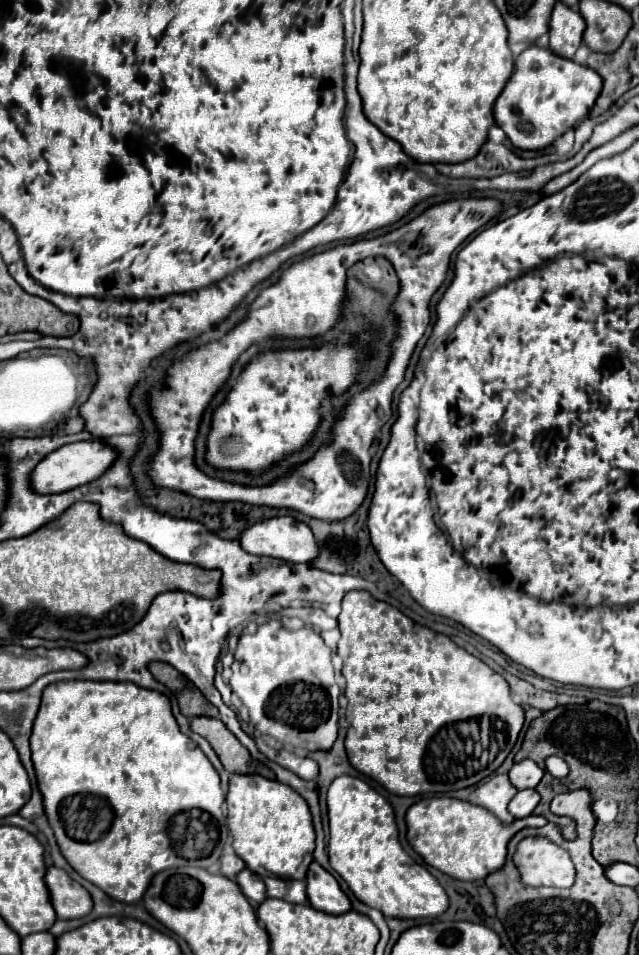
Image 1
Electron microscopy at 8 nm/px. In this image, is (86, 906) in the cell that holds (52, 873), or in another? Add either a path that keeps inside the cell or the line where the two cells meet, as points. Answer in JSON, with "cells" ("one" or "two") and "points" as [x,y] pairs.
{"cells":"one","points":[[66,887]]}

